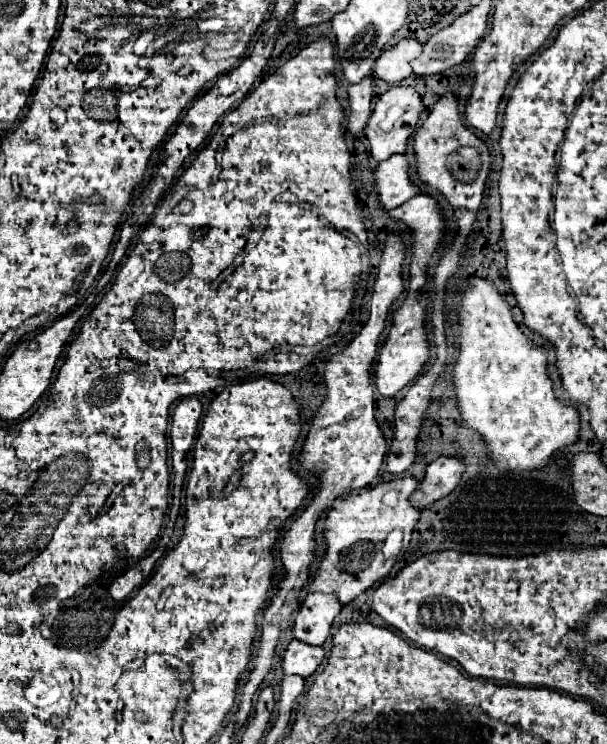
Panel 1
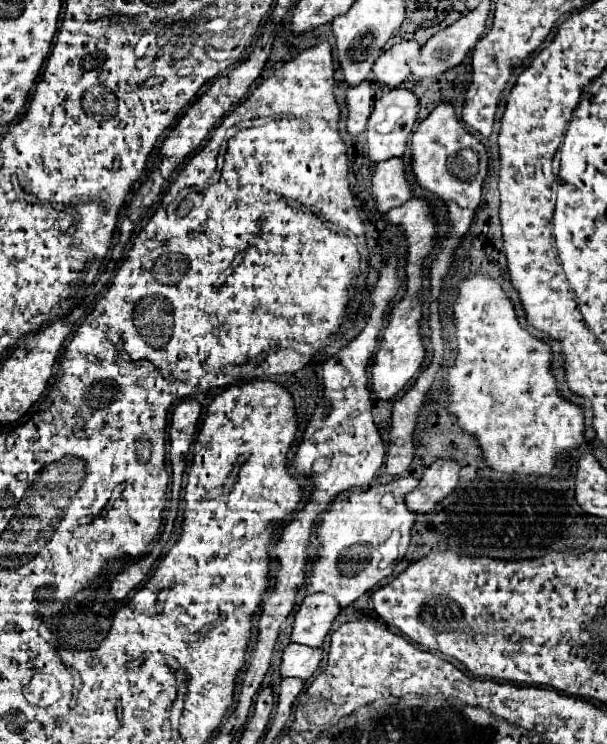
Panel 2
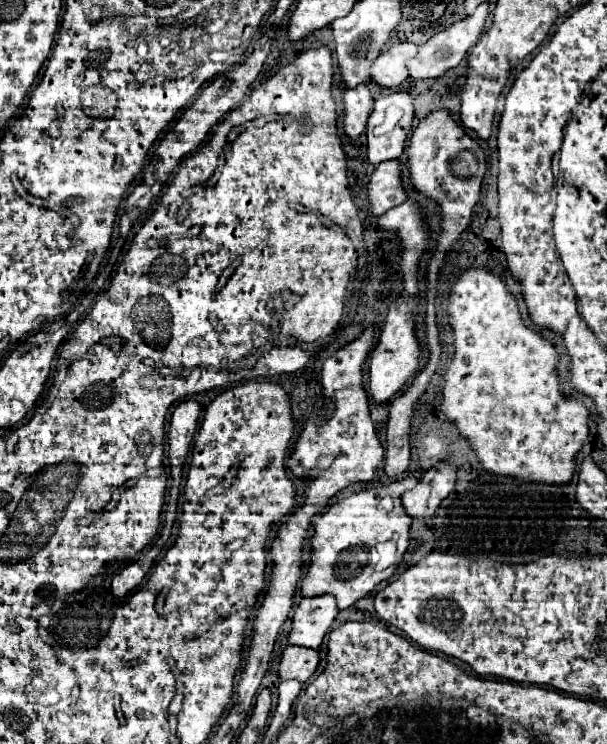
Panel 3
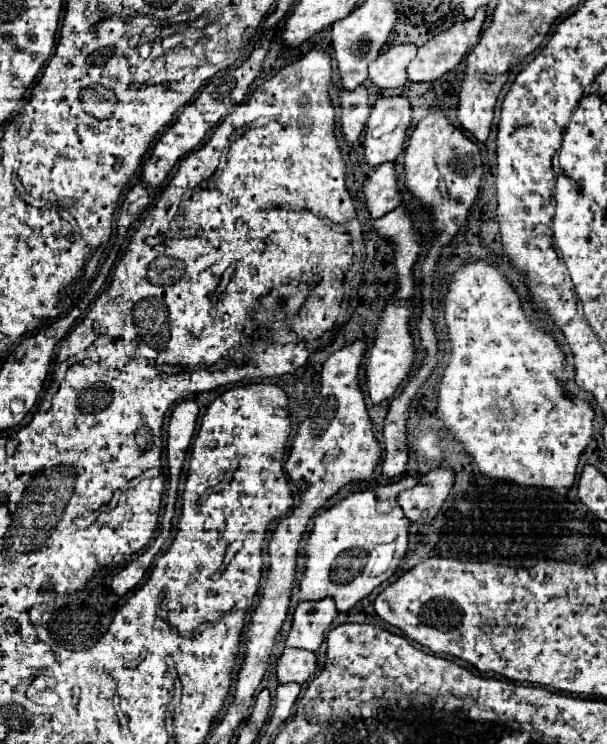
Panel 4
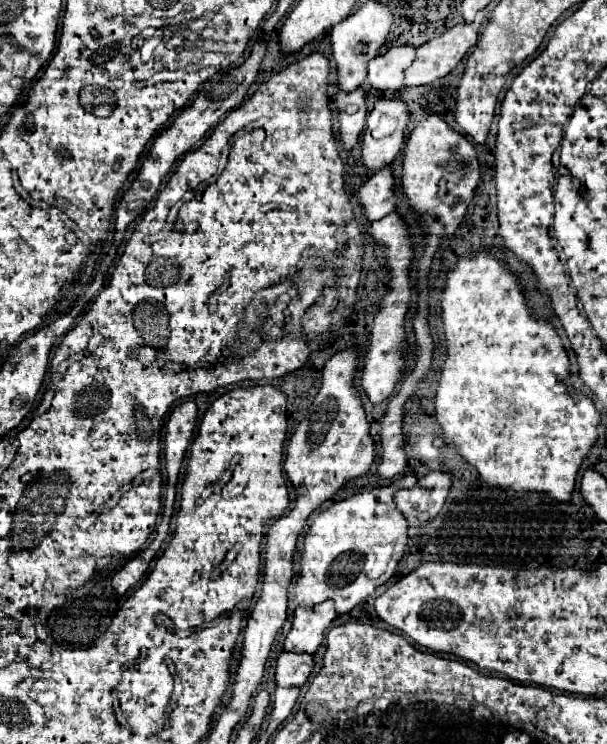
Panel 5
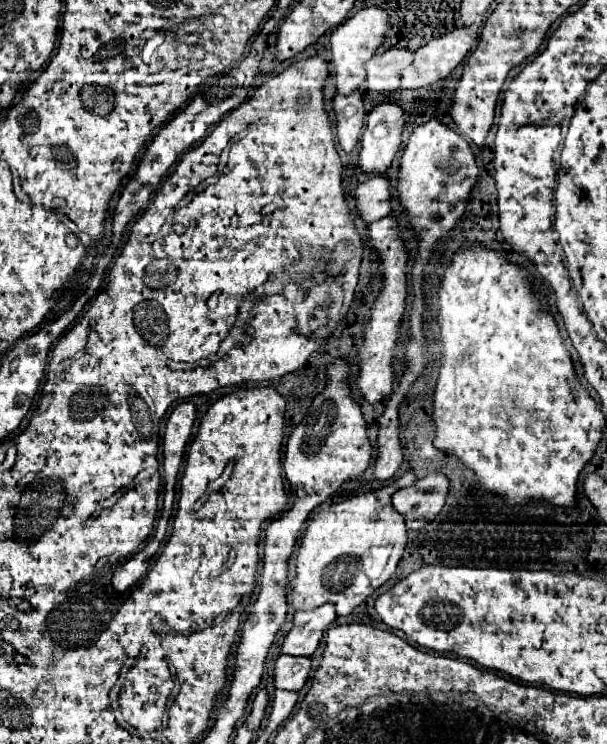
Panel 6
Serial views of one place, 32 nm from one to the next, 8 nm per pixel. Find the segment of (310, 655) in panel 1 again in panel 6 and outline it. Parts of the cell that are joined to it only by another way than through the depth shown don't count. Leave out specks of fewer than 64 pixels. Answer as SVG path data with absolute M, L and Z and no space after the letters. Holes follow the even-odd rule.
M282 654L274 668L274 686L284 690L300 690L310 674L312 660L308 656Z

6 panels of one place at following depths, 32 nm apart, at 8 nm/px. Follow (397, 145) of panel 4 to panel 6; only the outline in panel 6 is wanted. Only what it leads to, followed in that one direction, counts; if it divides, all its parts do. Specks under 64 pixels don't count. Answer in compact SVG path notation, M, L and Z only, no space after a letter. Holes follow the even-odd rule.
M382 102L368 114L360 148L360 168L364 172L386 172L402 146L404 126L406 112L396 102Z

